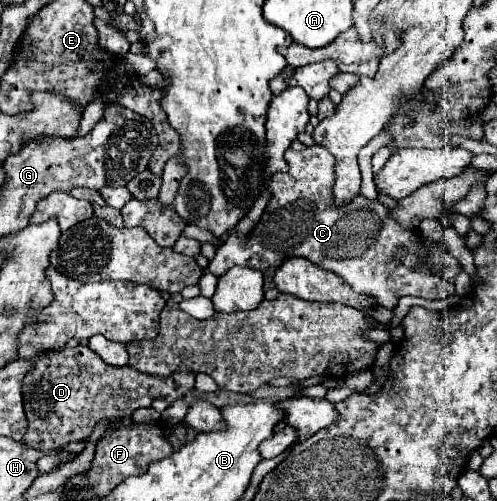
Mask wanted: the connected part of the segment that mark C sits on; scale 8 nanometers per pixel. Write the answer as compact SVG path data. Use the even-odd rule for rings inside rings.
M320 144L304 146L296 152L292 148L284 154L288 172L276 172L268 180L270 202L260 222L246 238L232 232L216 250L208 270L222 276L232 266L248 266L256 270L278 268L282 260L300 256L312 264L338 274L354 292L370 294L380 306L394 308L400 296L420 296L428 300L448 298L454 294L454 284L440 274L430 274L422 266L406 268L396 256L400 250L414 252L422 260L422 236L408 230L394 216L392 210L378 200L356 196L344 206L334 204L334 156Z

